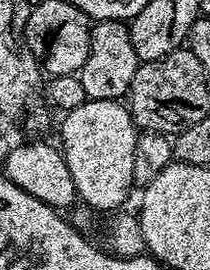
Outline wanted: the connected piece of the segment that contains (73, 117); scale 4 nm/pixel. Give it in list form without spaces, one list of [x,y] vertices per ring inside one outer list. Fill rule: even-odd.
[[[89,99],[63,116],[59,146],[62,148],[79,202],[93,212],[120,207],[134,191],[134,145],[138,128],[131,110],[114,99]]]

